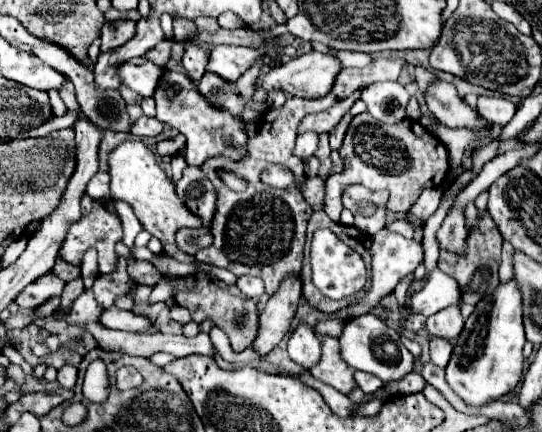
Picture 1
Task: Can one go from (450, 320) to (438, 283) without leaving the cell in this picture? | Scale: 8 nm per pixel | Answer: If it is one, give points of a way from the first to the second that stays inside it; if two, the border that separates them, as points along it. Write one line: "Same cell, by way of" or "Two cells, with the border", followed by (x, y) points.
Two cells, with the border (427, 316), (434, 315), (435, 313), (438, 313), (439, 311), (445, 309), (445, 307), (450, 307), (453, 305), (460, 306)

